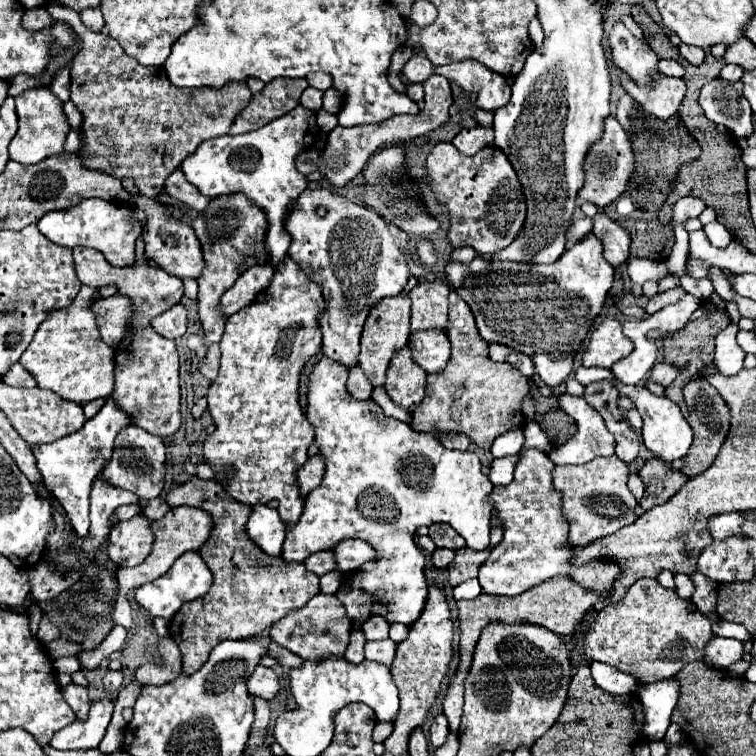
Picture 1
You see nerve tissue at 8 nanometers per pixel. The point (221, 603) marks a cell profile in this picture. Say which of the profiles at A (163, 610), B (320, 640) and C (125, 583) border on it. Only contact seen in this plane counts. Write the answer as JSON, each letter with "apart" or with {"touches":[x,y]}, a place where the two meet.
{"A":{"touches":[202,595]},"B":{"touches":[295,609]},"C":{"touches":[205,511]}}

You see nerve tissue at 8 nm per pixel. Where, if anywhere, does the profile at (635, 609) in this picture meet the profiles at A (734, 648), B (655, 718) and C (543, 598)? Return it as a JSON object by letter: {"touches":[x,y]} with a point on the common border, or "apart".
{"A":{"touches":[703,647]},"B":{"touches":[656,681]},"C":{"touches":[574,631]}}

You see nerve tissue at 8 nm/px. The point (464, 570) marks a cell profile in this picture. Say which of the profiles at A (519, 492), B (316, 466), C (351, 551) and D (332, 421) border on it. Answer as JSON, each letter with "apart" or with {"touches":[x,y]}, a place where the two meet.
{"A":{"touches":[481,563]},"B":"apart","C":"apart","D":{"touches":[475,549]}}

